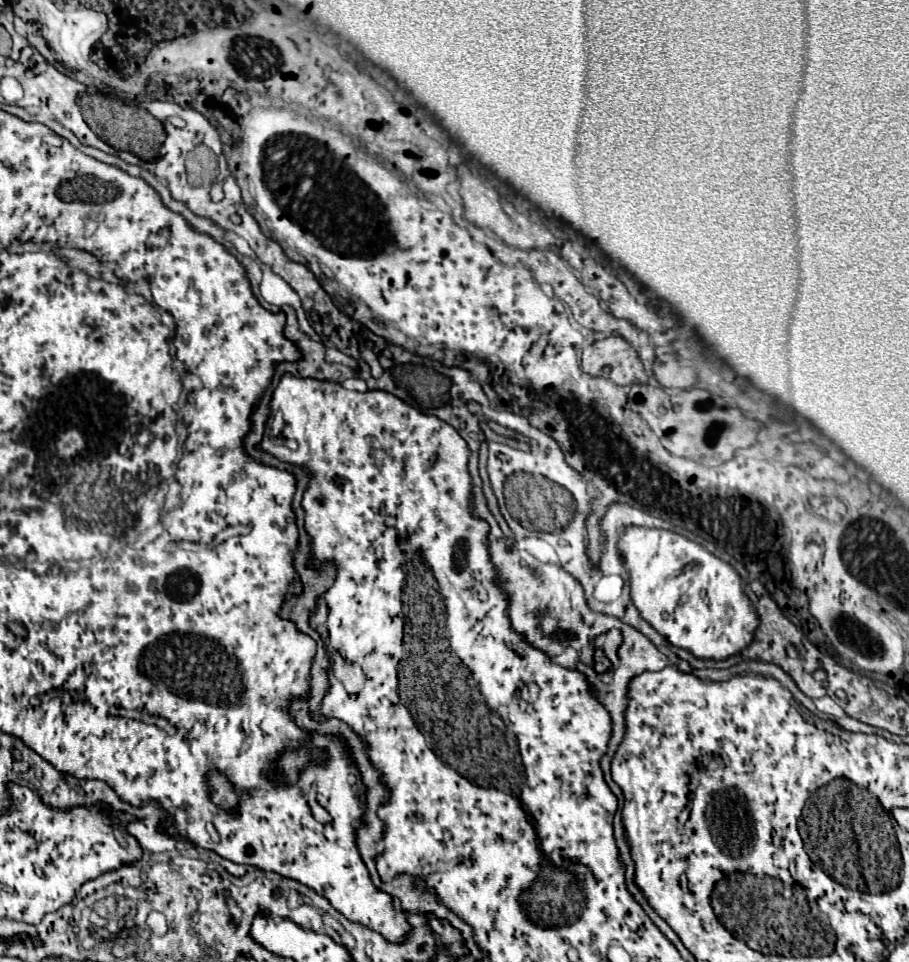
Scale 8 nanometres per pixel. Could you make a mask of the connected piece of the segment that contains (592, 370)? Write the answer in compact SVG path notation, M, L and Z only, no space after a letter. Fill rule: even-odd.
M608 336L590 344L582 352L582 370L590 376L608 378L618 386L648 382L636 350L622 336Z

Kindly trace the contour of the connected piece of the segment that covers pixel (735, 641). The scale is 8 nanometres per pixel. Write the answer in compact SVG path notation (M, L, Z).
M628 526L618 536L618 554L624 558L624 566L630 574L630 600L634 602L640 616L672 646L686 648L696 658L724 660L752 642L758 616L742 590L740 576L728 562L716 558L698 542L662 528Z

